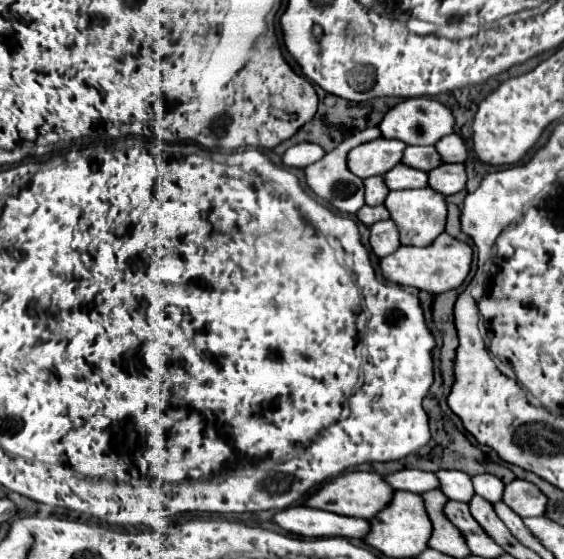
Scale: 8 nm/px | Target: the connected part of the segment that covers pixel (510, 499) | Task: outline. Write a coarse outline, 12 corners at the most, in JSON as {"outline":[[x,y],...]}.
{"outline":[[526,482],[504,488],[502,502],[520,518],[542,516],[546,498]]}

